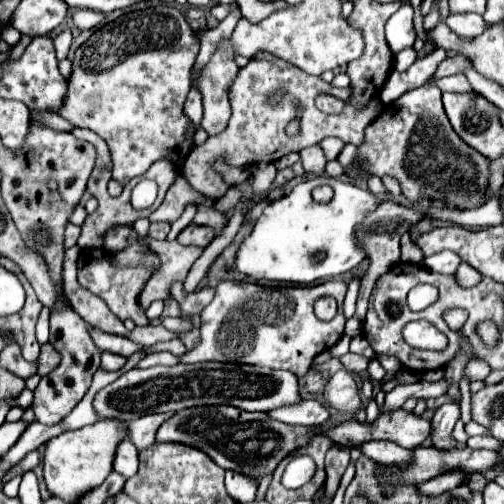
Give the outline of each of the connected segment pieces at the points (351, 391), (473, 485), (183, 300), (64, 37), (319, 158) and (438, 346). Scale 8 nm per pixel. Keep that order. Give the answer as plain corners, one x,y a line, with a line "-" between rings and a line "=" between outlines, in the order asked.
338,370
324,388
326,402
338,412
350,412
358,422
366,422
366,408
360,400
360,390
354,376
346,370
=
474,473
469,477
464,479
464,486
470,486
470,490
476,490
476,492
482,492
484,488
486,488
486,484
488,484
490,480
485,479
481,474
=
172,284
170,286
174,300
180,302
180,310
182,314
198,314
212,298
214,298
214,288
206,288
206,292
200,292
200,296
196,298
196,294
182,294
182,286
180,284
=
68,26
62,30
62,34
58,34
54,38
54,46
56,46
56,56
58,60
64,60
68,56
68,50
70,50
70,44
72,44
72,34
68,30
=
310,146
310,148
304,148
300,152
300,160
304,164
304,170
306,172
314,172
314,174
324,174
324,164
326,164
326,156
322,152
320,146
=
416,320
416,322
406,324
402,334
410,346
420,348
420,350
442,352
448,346
448,338
436,326
432,326
428,320

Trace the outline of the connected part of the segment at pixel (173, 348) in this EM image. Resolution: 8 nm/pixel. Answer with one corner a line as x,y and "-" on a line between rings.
170,340
167,342
158,342
158,344
150,346
146,352
148,352
148,354
156,354
156,352
172,352
172,354
180,356
180,354
186,352
186,346
182,340

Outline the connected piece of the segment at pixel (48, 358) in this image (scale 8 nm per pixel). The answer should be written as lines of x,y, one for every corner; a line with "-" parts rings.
42,344
40,356
36,360
36,374
38,376
50,374
58,366
58,362
60,362
60,354
50,344

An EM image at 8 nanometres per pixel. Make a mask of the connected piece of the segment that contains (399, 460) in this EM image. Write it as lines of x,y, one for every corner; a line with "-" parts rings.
366,442
360,446
360,452
364,456
368,456
370,460
378,462
378,464
400,464
404,466
410,458
410,450
404,450
400,448
398,444
392,444
392,442

